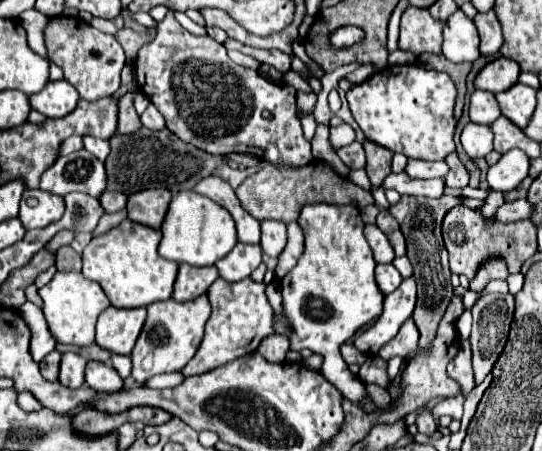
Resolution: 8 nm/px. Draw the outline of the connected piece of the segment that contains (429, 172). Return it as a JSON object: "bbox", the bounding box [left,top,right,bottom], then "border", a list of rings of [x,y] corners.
{"bbox":[405,160,449,178],"border":[[[407,160],[405,172],[411,178],[431,178],[431,176],[445,176],[449,172],[449,166],[441,162],[425,162],[425,160]]]}

